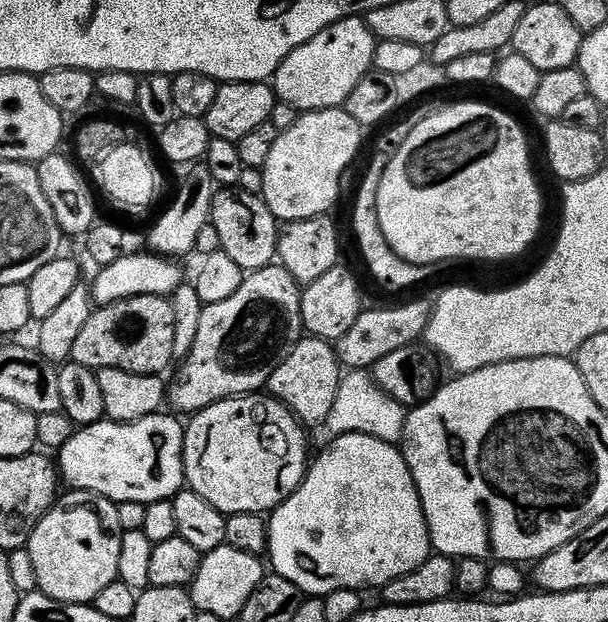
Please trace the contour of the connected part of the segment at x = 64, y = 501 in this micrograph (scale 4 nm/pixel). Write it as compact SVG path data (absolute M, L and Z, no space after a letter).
M67 489L34 525L26 540L26 551L28 556L32 556L32 569L36 572L37 589L58 602L93 603L96 592L117 579L121 539L122 529L115 502L91 490Z

